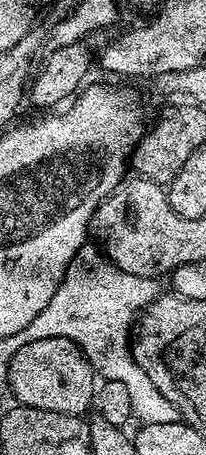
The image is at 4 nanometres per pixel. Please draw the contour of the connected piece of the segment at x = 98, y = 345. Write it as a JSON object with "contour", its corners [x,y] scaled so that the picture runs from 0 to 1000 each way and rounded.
{"contour":[[[379,565],[316,591],[277,624],[277,637],[218,677],[102,725],[121,747],[214,743],[320,743],[345,747],[413,778],[456,815],[495,833],[592,837],[636,879],[646,910],[684,916],[689,930],[830,932],[864,925],[850,888],[752,853],[733,826],[675,809],[636,767],[636,727],[709,673],[772,653],[767,613],[655,607],[597,598],[524,571]]]}

